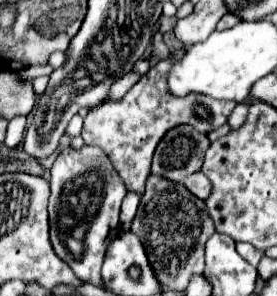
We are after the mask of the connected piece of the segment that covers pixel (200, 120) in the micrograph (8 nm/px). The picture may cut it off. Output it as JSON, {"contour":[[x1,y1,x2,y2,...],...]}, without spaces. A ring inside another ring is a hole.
{"contour":[[185,48,171,52,165,60,159,60,147,74,143,74,119,102,105,102,85,116,81,132,85,144,99,146,111,158,127,190,143,194,145,180,151,172,151,156,169,128,191,124,195,130,209,134,211,130,223,126,235,108,235,102,219,102,215,98,207,98,205,94,187,94,187,98,179,98,167,90,167,74,171,72,171,66,183,58,183,54]]}

